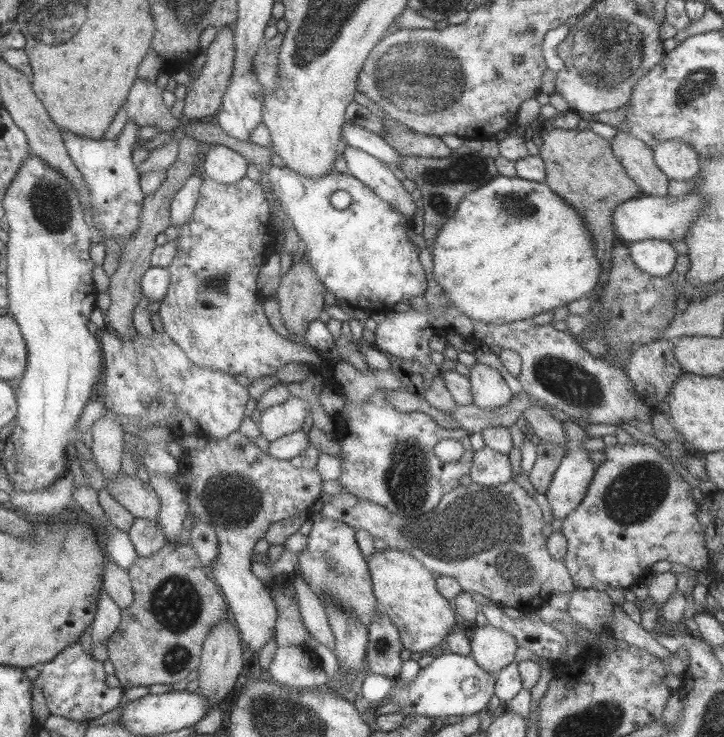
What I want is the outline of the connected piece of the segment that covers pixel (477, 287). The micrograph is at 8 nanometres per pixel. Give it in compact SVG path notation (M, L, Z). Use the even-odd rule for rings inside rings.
M498 174L495 178L491 178L487 184L468 192L459 201L455 213L440 228L439 233L435 235L432 248L430 248L431 256L433 257L431 260L433 263L433 280L441 287L443 295L446 296L448 302L460 314L463 314L463 317L469 318L471 321L503 325L509 322L531 319L531 317L540 313L552 311L558 306L565 306L573 300L592 296L598 285L601 268L597 258L593 256L593 240L591 240L591 234L589 234L583 218L579 216L579 212L575 208L571 208L561 196L557 196L544 182L525 180L517 176L509 178L508 176Z

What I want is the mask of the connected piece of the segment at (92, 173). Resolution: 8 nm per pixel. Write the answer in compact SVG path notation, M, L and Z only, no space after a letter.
M127 119L117 138L112 140L75 136L75 134L59 128L67 154L73 161L73 165L79 169L79 173L89 189L91 216L88 218L93 221L92 230L101 232L104 239L121 238L123 244L129 241L129 238L133 236L133 231L139 227L140 210L144 197L143 191L139 187L139 173L131 160L133 142L138 139L138 128L139 126L135 126L131 120Z

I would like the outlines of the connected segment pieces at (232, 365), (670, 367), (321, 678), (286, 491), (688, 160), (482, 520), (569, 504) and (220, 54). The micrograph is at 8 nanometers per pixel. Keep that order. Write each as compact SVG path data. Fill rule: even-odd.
M203 176L189 221L181 227L175 227L178 230L176 251L171 263L166 267L170 284L159 304L157 314L164 334L179 346L193 364L221 370L227 374L241 374L252 383L258 378L272 375L289 362L303 363L321 369L331 381L338 383L349 404L353 405L365 403L377 390L397 391L402 388L397 376L390 369L359 371L346 361L329 360L313 348L301 347L299 343L282 338L273 331L263 313L261 304L266 298L258 293L256 277L267 258L278 250L278 232L272 225L270 207L259 182L243 176L231 184L221 184L209 176Z
M651 340L651 342L643 343L630 354L627 366L624 368L635 395L643 405L649 408L649 412L653 415L661 414L661 404L665 396L668 396L670 387L682 374L682 368L673 354L673 347L674 344L669 340Z
M287 645L275 649L266 676L275 682L299 690L319 689L327 685L327 675L311 648Z
M237 430L223 439L206 441L201 450L184 451L179 460L178 474L185 477L188 508L194 518L212 526L218 539L217 556L211 562L209 576L215 581L226 599L229 610L234 614L241 642L247 644L247 650L249 648L255 658L267 640L275 636L277 612L269 595L269 588L265 588L265 585L249 571L253 544L264 538L270 524L310 510L318 495L322 494L321 483L324 480L315 469L317 456L318 449L309 445L289 460L277 460L265 451L261 451L255 442L247 439L241 431Z
M661 141L652 148L652 154L657 168L669 179L693 179L699 172L701 158L691 145L683 141Z
M512 480L493 487L477 482L471 482L467 486L457 485L443 494L435 509L419 518L393 514L383 506L359 500L345 490L331 495L331 500L323 504L320 512L325 518L344 522L354 531L365 530L371 536L386 542L387 548L408 552L431 572L452 576L463 591L476 592L503 607L512 606L524 614L534 613L553 592L559 594L575 589L563 560L553 559L546 549L546 540L541 533L544 521L539 506L531 495Z
M574 445L561 457L544 492L553 517L563 520L583 500L596 468L589 460L589 454Z
M230 24L217 29L217 34L215 34L214 39L206 49L207 60L205 60L204 65L199 69L197 77L189 77L189 72L185 72L182 69L170 72L170 78L176 81L176 84L189 86L189 91L184 96L182 114L178 118L179 123L189 123L189 121L195 121L204 116L211 116L211 114L219 111L223 92L225 92L225 88L229 84L229 78L231 78L235 57L232 27L233 25Z

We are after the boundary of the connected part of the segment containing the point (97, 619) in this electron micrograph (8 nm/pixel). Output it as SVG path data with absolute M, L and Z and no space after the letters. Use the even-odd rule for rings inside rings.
M99 587L99 598L95 616L91 621L91 646L105 641L117 630L121 618L121 609L115 605L115 601L105 593L103 587Z

